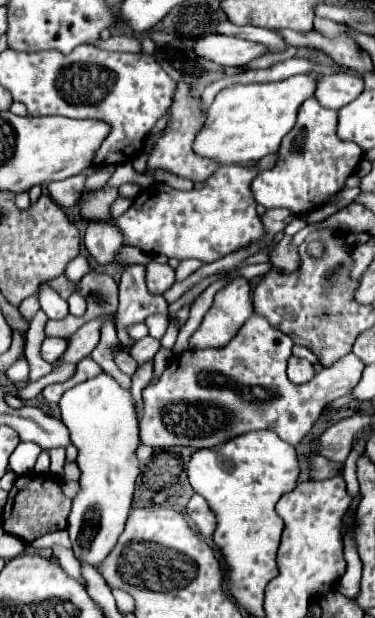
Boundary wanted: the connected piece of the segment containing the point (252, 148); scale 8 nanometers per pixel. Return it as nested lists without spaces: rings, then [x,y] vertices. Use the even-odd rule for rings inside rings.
[[[307,74],[291,76],[283,82],[269,84],[237,84],[221,90],[207,110],[203,128],[197,132],[193,152],[211,158],[219,166],[245,166],[279,150],[281,138],[295,126],[297,108],[313,96],[315,80]]]

